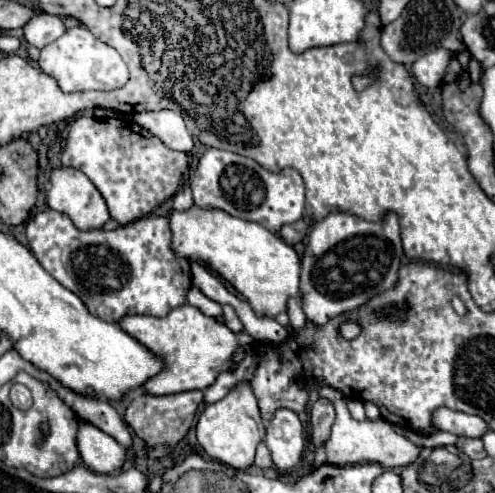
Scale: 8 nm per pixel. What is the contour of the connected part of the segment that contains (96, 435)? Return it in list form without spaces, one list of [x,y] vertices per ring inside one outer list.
[[[80,421],[78,451],[86,467],[96,473],[114,473],[126,463],[126,449],[88,421]]]

